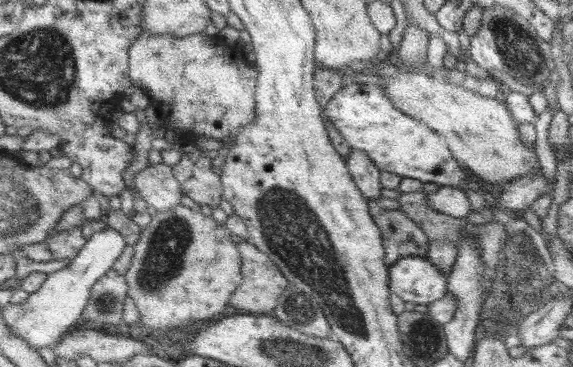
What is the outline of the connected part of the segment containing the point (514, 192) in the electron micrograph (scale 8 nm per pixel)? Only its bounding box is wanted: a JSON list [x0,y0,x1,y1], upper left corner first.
[497,171,548,213]

